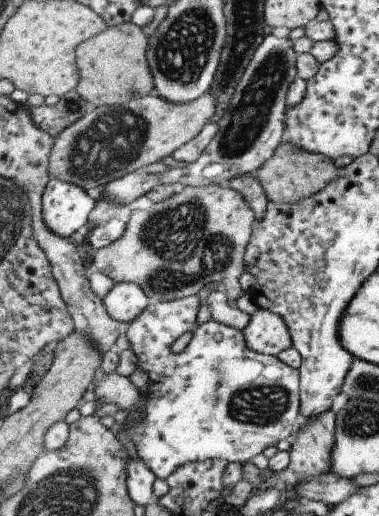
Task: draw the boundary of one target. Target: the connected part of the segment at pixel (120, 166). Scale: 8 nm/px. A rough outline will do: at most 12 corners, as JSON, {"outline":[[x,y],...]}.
{"outline":[[210,91],[95,107],[55,138],[50,176],[98,188],[211,122]]}

